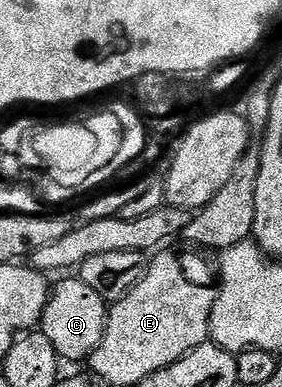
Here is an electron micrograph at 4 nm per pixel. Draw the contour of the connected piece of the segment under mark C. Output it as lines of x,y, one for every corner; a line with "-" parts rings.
68,275
65,281
55,282
49,292
48,302
40,320
38,329
54,343
54,351
65,362
91,358
92,352
100,346
104,334
104,324
108,321
109,302
98,295
98,291
86,287
79,276

